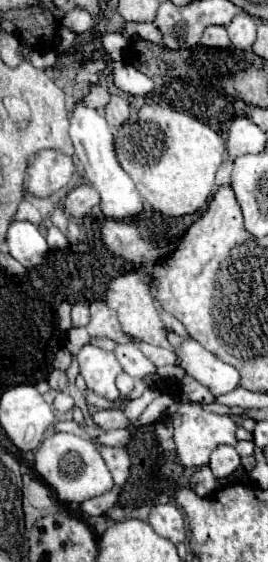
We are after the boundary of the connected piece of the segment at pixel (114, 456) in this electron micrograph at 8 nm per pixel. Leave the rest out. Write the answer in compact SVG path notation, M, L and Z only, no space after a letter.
M97 445L97 451L101 451L101 457L105 459L111 475L113 475L113 481L117 487L123 487L127 475L129 475L129 455L125 449L119 449L119 447L105 447L105 445Z

